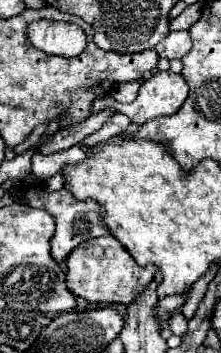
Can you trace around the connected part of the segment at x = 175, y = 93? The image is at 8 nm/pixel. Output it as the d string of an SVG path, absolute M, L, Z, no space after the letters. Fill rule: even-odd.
M155 72L149 80L141 84L139 96L131 104L119 104L111 96L99 96L91 108L91 114L113 108L131 118L135 126L159 116L175 114L189 94L189 86L181 74L175 72Z

